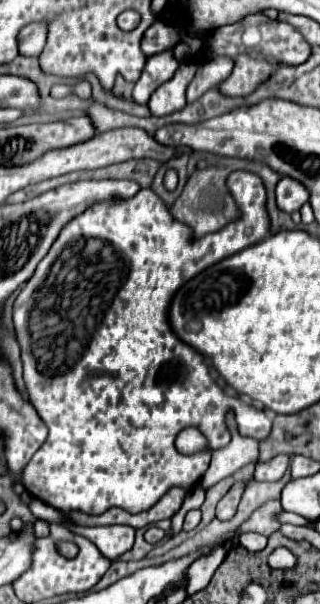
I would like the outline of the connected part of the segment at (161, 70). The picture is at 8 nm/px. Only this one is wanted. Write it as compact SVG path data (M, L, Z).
M164 51L164 53L158 53L158 55L148 57L146 67L144 67L140 79L134 85L132 101L134 103L140 103L140 105L146 105L148 99L150 99L150 95L162 83L166 83L166 81L170 81L174 77L176 69L178 69L178 61L174 59L172 51Z

